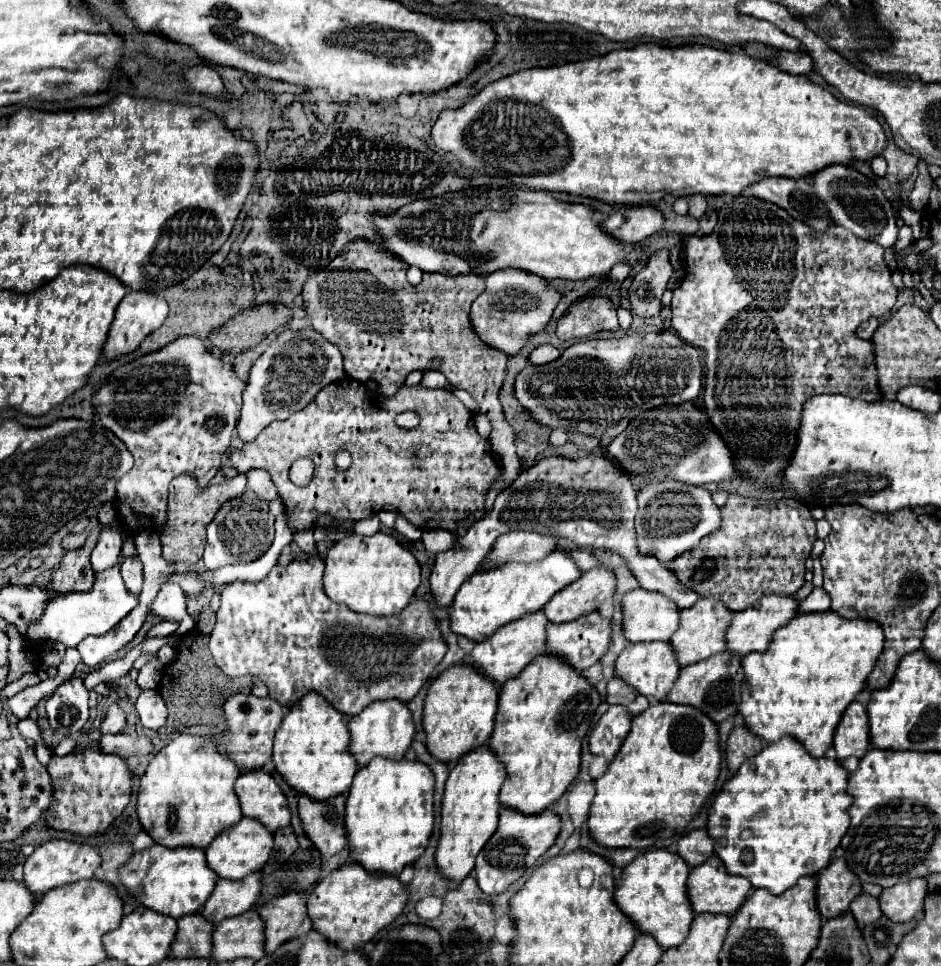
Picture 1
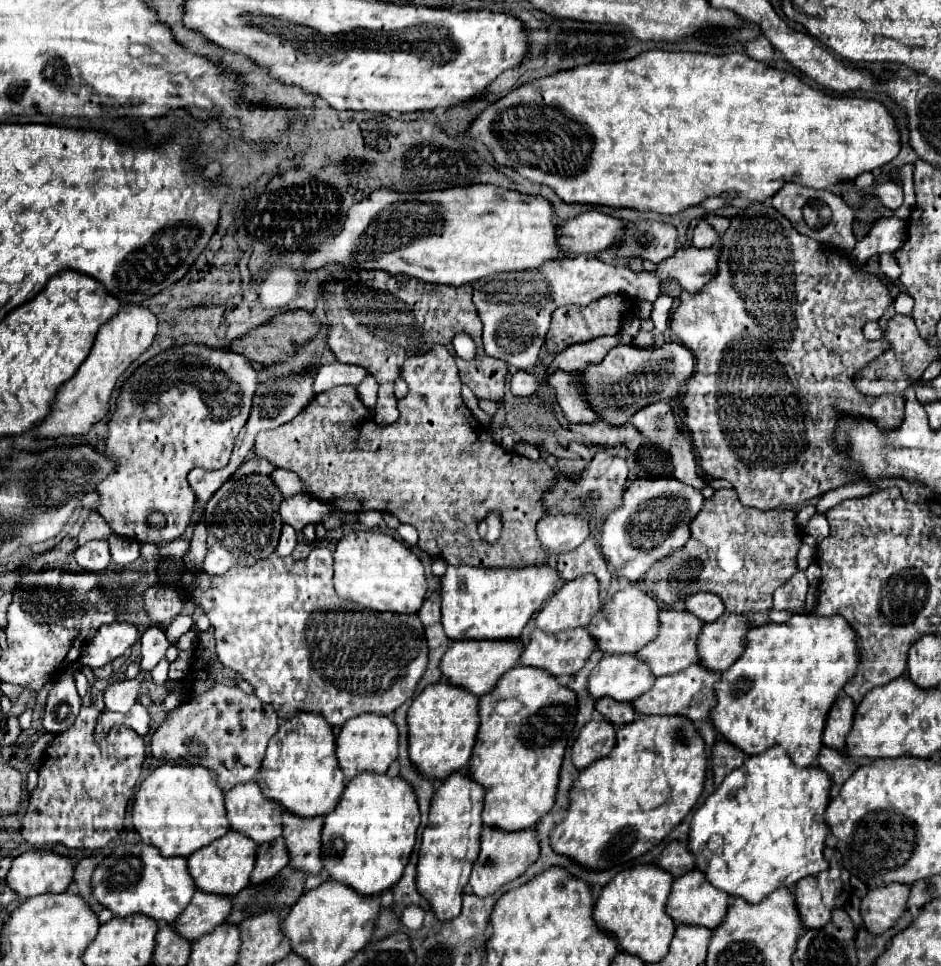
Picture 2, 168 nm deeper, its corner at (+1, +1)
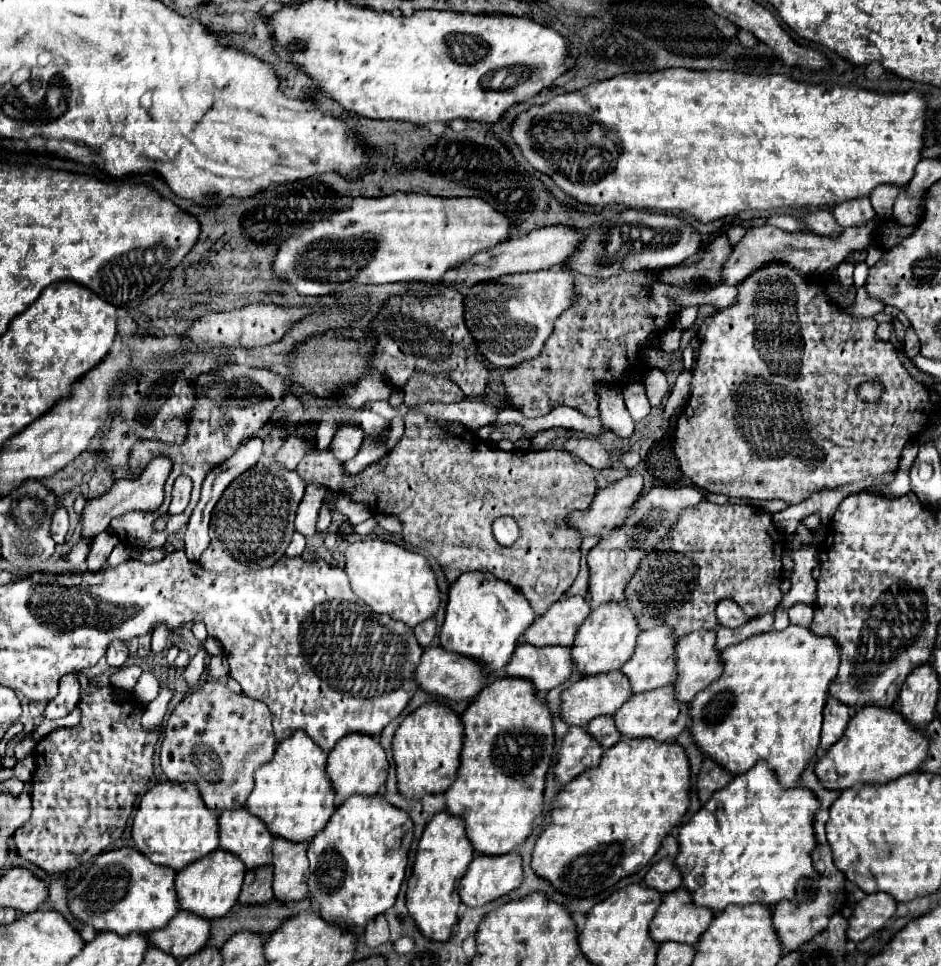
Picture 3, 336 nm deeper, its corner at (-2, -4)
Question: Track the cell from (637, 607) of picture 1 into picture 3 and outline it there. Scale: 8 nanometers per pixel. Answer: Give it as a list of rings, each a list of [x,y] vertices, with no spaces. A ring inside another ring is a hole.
[[[625,602],[601,604],[601,608],[595,608],[587,616],[587,620],[581,624],[571,644],[571,660],[575,664],[575,670],[583,676],[595,676],[595,674],[619,670],[633,654],[637,636],[639,636],[637,622],[633,620],[633,614],[629,612]]]

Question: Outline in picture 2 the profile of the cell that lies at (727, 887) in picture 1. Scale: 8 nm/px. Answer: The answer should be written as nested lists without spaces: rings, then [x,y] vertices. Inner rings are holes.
[[[692,869],[674,881],[666,911],[676,923],[718,927],[728,911],[730,895],[718,891],[700,869]]]

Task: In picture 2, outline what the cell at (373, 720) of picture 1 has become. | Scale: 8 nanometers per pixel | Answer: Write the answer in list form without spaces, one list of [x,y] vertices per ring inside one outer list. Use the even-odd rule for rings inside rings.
[[[366,713],[348,719],[336,737],[336,757],[346,779],[352,779],[360,771],[386,773],[390,763],[398,757],[396,723],[388,715],[378,715],[378,713]]]

